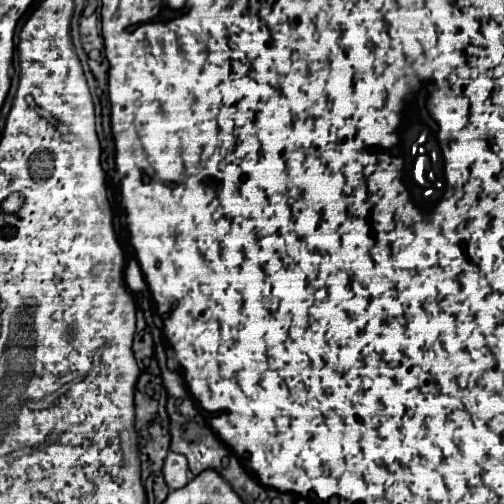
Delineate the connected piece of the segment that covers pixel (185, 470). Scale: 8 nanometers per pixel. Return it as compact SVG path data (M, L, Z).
M169 451L167 459L165 459L165 467L163 467L163 475L165 481L169 485L169 489L179 489L189 481L189 467L185 457L181 457L179 453Z

